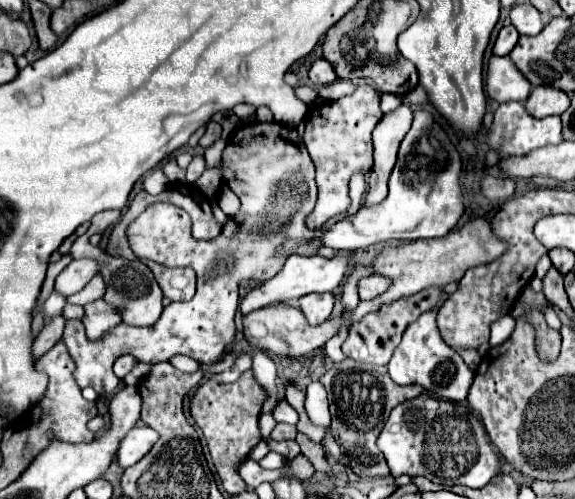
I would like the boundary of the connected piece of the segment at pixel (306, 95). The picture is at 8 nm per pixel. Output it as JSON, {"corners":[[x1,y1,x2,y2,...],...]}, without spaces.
{"corners":[[299,85,299,87,297,87,297,97,299,97,303,103,311,105,311,103,317,99,317,93,315,93,315,89,313,89,311,85]]}

